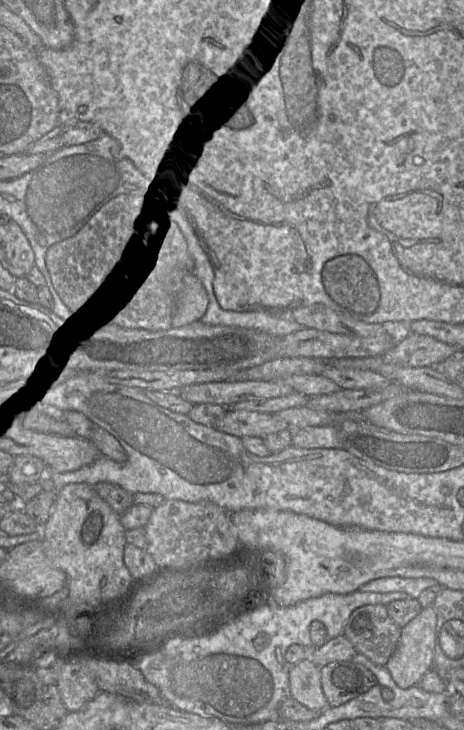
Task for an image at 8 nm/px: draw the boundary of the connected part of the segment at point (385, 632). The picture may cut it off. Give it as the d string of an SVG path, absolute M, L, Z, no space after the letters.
M374 604L361 606L351 613L344 635L357 653L386 666L397 647L401 629L389 616L386 605Z

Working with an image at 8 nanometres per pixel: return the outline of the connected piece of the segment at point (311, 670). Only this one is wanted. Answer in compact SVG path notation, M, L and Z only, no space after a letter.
M307 657L289 670L290 696L313 711L330 707L322 690L320 669Z

